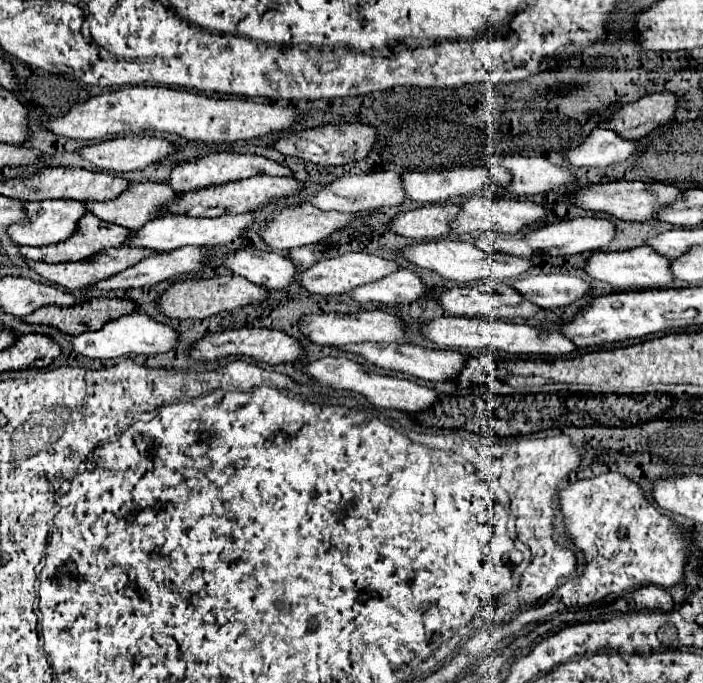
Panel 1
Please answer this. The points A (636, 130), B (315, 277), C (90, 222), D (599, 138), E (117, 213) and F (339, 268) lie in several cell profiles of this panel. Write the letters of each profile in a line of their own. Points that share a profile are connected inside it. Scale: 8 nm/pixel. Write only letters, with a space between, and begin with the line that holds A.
A
B F
C
D
E

